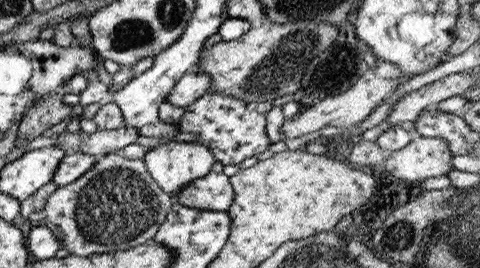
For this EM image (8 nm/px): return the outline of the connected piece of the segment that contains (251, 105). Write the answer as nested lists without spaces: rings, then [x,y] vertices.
[[[207,93],[184,107],[184,114],[169,132],[195,133],[193,143],[209,147],[216,161],[224,166],[240,164],[247,157],[263,153],[271,144],[265,130],[265,117],[274,107],[273,100],[259,102],[235,98],[227,94]]]

